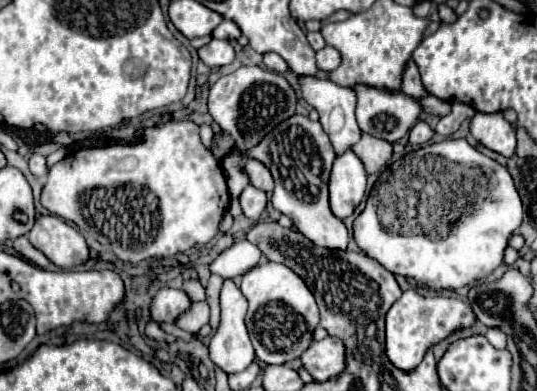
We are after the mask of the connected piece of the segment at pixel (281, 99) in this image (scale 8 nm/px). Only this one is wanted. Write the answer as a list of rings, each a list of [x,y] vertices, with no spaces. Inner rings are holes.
[[[240,67],[234,73],[220,77],[208,93],[208,113],[220,125],[222,131],[230,133],[234,139],[234,147],[222,159],[222,169],[228,185],[228,193],[232,199],[238,199],[242,189],[250,183],[244,161],[248,159],[244,153],[256,147],[272,127],[282,123],[284,119],[292,117],[296,109],[296,93],[292,85],[286,81],[284,75],[264,71],[262,67]]]

